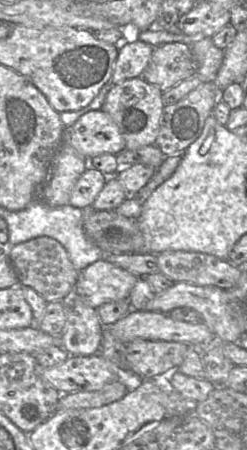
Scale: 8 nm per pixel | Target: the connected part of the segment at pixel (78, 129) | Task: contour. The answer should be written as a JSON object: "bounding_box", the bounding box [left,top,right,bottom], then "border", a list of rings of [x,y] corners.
{"bounding_box":[65,109,125,159],"border":[[[102,109],[91,110],[82,115],[72,126],[65,127],[65,139],[87,159],[103,153],[118,155],[125,148],[125,140],[113,119]]]}

